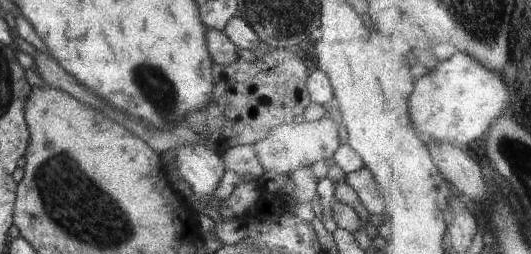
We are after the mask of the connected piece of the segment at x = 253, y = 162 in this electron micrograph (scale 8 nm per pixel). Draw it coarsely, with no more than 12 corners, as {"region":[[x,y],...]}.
{"region":[[238,145],[221,156],[224,170],[257,181],[265,171],[254,146]]}

